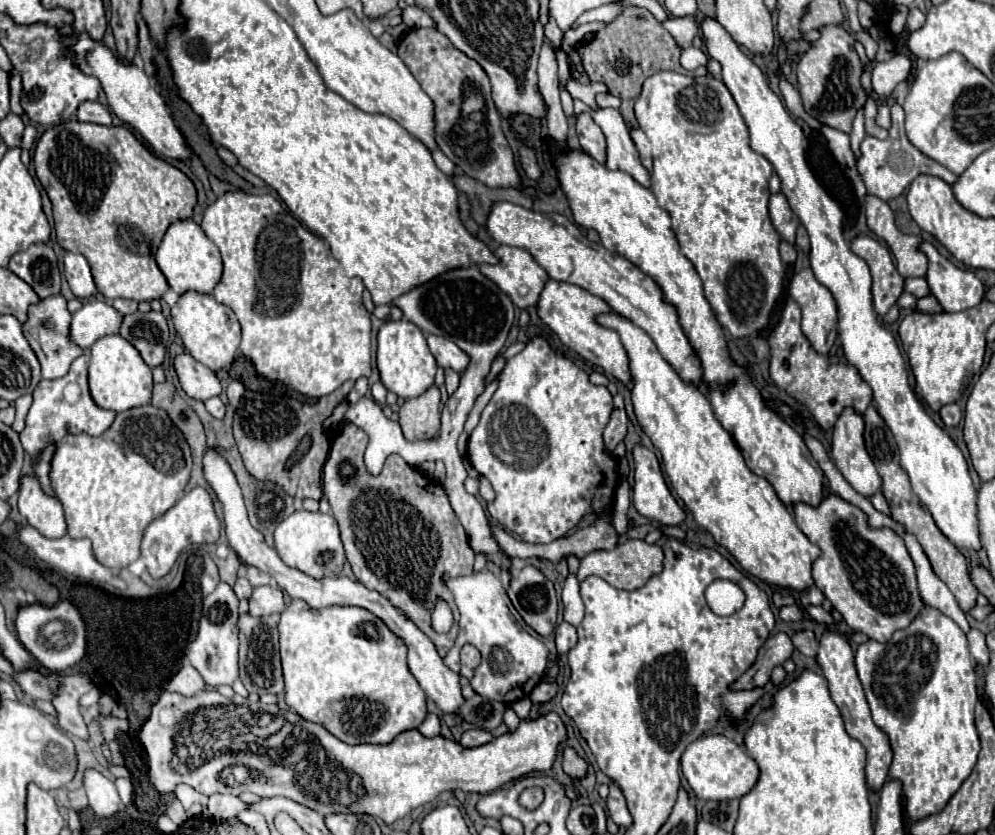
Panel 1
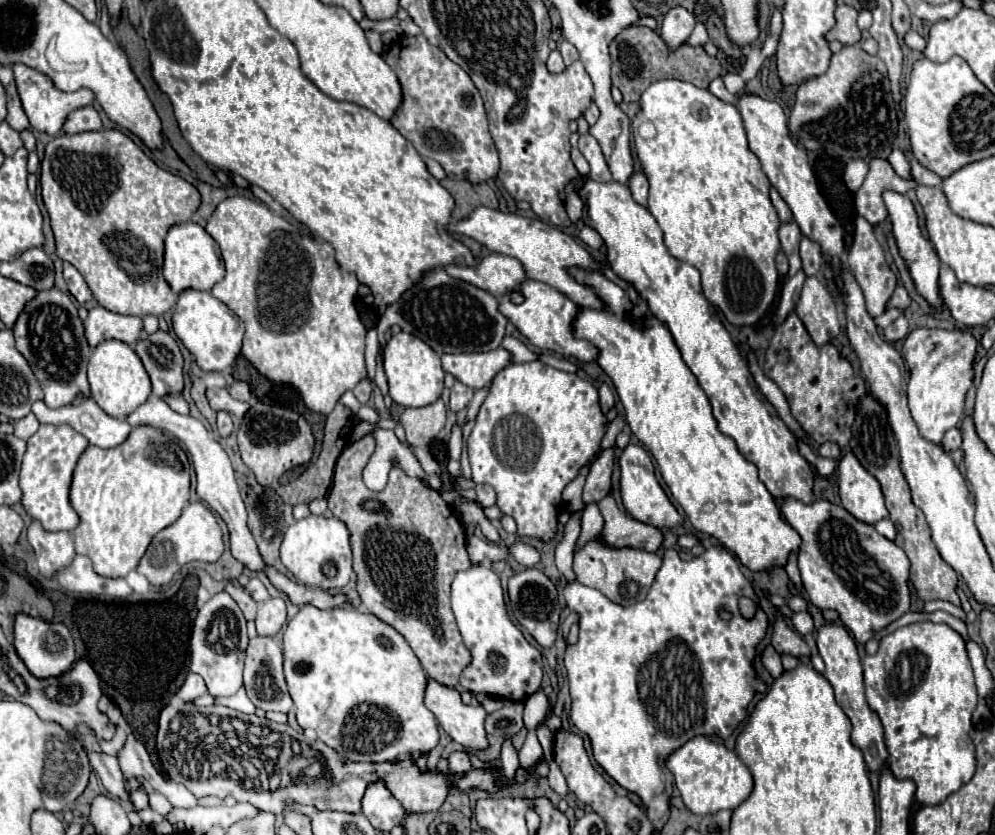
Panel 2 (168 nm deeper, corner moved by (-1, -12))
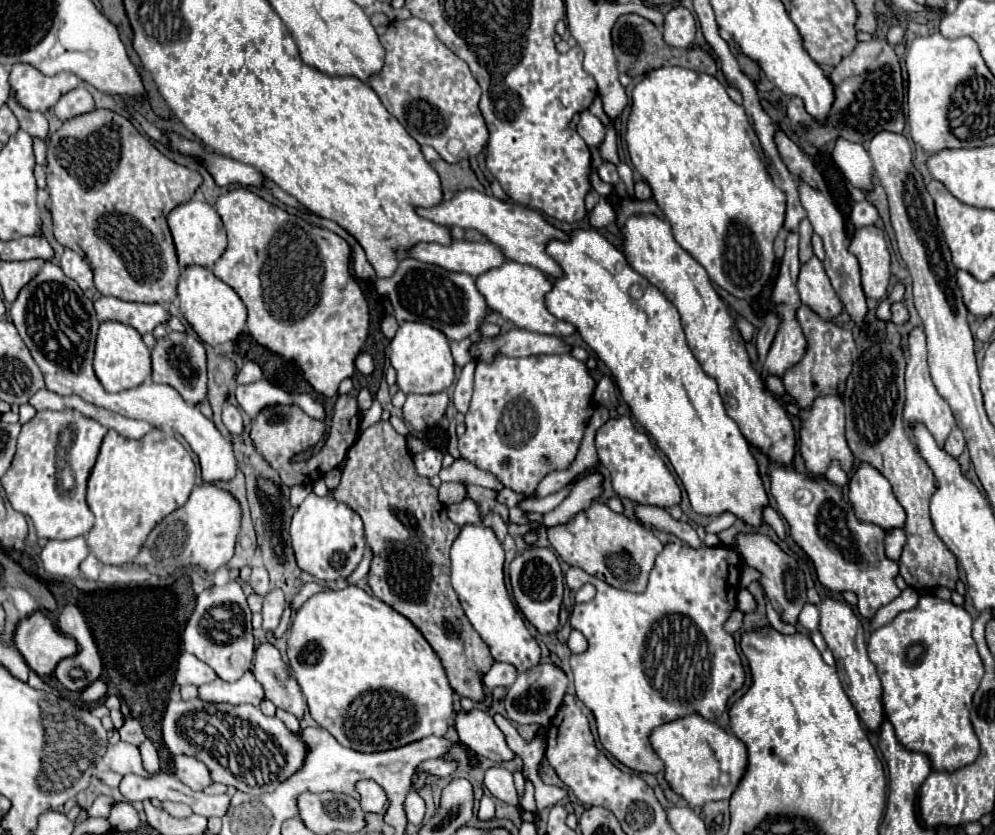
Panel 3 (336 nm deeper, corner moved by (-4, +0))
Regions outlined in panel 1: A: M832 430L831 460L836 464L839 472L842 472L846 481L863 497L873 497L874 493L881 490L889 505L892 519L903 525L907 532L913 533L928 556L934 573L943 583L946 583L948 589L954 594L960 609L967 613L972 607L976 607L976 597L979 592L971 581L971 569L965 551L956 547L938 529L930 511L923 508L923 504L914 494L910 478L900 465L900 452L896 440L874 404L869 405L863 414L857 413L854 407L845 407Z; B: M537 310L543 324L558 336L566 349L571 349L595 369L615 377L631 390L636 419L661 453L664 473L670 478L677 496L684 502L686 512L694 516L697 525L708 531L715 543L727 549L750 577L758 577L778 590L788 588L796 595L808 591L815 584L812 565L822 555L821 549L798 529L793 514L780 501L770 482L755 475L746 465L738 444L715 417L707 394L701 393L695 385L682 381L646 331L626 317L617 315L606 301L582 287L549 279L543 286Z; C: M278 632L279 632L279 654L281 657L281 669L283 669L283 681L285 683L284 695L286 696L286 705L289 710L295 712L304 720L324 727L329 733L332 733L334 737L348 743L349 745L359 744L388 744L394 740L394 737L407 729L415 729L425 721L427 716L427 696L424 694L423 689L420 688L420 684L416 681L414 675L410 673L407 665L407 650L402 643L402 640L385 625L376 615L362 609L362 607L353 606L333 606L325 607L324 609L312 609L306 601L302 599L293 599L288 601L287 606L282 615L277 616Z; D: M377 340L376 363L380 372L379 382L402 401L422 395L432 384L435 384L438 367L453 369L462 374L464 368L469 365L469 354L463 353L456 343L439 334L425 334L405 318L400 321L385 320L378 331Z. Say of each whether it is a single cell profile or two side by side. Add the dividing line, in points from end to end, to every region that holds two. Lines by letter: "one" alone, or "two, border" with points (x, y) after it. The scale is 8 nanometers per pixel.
A: two, border (863, 414), (864, 444), (880, 477), (881, 489)
B: two, border (614, 312), (601, 313), (596, 320), (617, 333), (629, 361), (632, 389)
C: one
D: two, border (425, 334), (427, 347), (438, 366)

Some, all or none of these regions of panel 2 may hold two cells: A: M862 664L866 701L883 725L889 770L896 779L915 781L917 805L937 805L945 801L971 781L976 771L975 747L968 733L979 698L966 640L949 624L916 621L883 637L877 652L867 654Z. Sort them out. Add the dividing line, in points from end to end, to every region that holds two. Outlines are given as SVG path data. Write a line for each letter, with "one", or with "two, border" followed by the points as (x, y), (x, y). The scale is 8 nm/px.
A: one

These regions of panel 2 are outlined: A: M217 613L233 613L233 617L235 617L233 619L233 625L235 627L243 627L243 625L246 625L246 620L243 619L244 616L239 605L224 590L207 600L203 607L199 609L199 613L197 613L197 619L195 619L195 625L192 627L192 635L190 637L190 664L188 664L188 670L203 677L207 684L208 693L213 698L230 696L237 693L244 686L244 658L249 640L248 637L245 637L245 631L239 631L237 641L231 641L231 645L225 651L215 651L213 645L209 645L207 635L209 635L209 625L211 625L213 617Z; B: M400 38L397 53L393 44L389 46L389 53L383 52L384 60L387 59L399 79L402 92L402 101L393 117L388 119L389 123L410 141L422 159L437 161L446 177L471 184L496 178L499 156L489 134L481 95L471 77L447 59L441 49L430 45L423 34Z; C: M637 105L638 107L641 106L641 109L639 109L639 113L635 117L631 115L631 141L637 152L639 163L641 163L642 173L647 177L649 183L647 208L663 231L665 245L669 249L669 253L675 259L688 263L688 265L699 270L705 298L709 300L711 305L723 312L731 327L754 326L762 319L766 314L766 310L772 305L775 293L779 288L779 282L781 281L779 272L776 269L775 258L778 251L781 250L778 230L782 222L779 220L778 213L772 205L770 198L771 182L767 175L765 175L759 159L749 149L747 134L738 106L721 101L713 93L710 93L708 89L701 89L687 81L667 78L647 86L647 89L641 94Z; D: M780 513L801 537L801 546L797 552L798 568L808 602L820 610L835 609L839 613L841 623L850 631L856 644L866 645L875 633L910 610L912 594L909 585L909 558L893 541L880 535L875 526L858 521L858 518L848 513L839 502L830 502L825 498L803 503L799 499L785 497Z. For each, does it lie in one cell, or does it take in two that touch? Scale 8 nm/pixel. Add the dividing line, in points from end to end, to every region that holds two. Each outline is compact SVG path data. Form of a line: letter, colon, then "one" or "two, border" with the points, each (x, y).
A: one
B: one
C: one
D: one

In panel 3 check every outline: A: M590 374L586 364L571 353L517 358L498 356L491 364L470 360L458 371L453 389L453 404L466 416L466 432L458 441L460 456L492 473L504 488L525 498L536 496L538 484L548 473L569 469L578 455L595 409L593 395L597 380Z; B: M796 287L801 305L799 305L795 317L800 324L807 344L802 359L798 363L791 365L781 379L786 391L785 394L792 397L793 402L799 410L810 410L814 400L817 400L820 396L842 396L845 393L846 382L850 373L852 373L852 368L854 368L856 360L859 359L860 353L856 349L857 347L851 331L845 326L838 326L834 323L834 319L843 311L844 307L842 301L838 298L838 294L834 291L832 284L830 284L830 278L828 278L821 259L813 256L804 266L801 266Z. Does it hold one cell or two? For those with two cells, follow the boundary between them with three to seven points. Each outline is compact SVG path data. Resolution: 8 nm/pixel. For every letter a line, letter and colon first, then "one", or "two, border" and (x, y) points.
A: two, border (475, 363), (472, 393), (466, 413)
B: two, border (801, 304), (809, 306), (822, 319), (833, 321)

